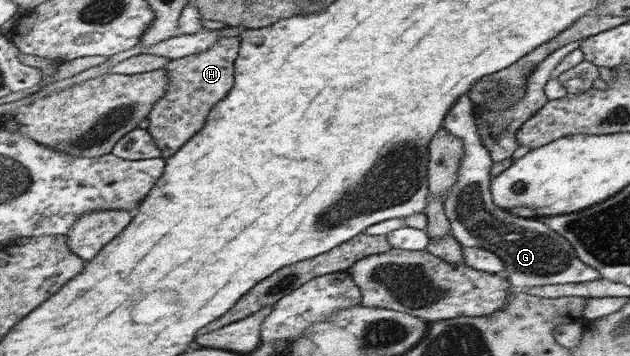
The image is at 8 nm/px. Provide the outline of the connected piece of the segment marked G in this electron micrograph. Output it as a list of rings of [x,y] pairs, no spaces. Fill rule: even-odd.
[[[462,95],[454,107],[449,109],[444,127],[464,144],[458,177],[443,201],[451,235],[461,242],[462,247],[478,247],[496,254],[509,272],[506,280],[509,281],[511,290],[524,290],[547,284],[588,283],[601,278],[601,273],[576,256],[573,245],[558,232],[554,232],[548,224],[544,224],[543,220],[518,217],[494,205],[490,190],[493,157],[490,156],[490,150],[482,144],[473,102],[469,96]]]

